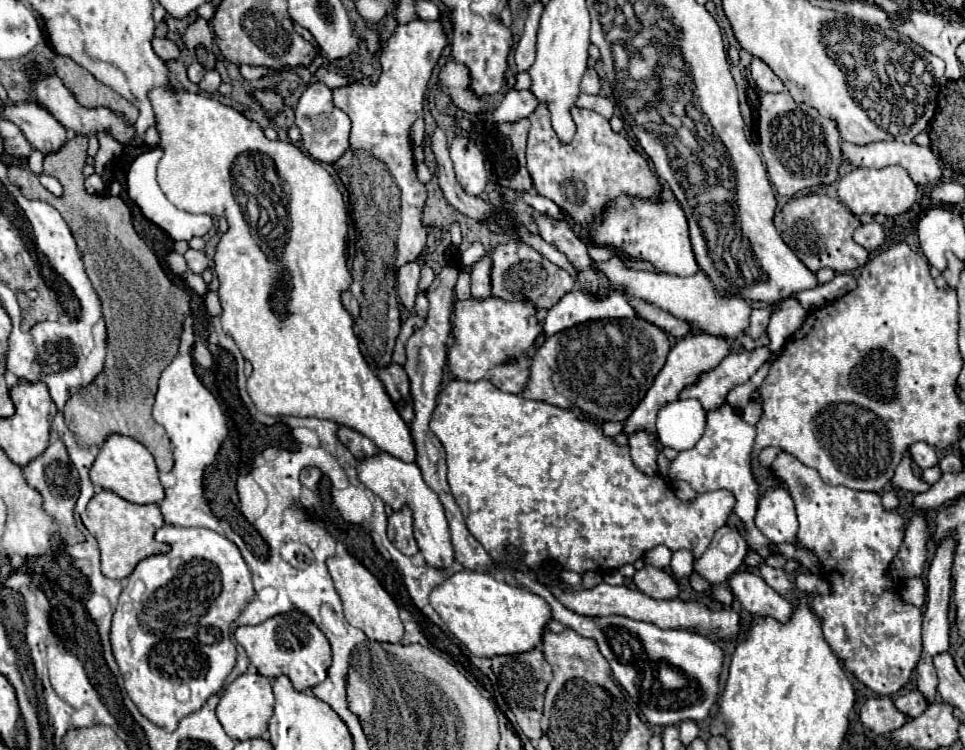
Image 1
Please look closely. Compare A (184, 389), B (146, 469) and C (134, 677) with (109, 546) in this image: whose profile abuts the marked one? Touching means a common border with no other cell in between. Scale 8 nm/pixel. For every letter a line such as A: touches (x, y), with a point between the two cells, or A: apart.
A: touches (160, 510)
B: touches (125, 498)
C: touches (155, 554)

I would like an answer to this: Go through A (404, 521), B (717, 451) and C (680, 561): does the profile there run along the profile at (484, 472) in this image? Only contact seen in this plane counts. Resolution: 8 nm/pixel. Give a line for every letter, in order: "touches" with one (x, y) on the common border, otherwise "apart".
A: apart
B: touches (723, 488)
C: touches (687, 549)

